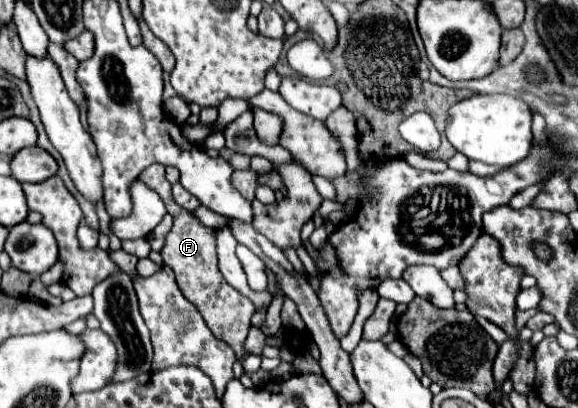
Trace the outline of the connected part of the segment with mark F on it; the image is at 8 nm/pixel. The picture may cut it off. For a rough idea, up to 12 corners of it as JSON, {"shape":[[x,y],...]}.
{"shape":[[165,167],[139,175],[175,219],[161,249],[179,289],[243,357],[255,307],[219,271],[215,229],[171,201]]}

